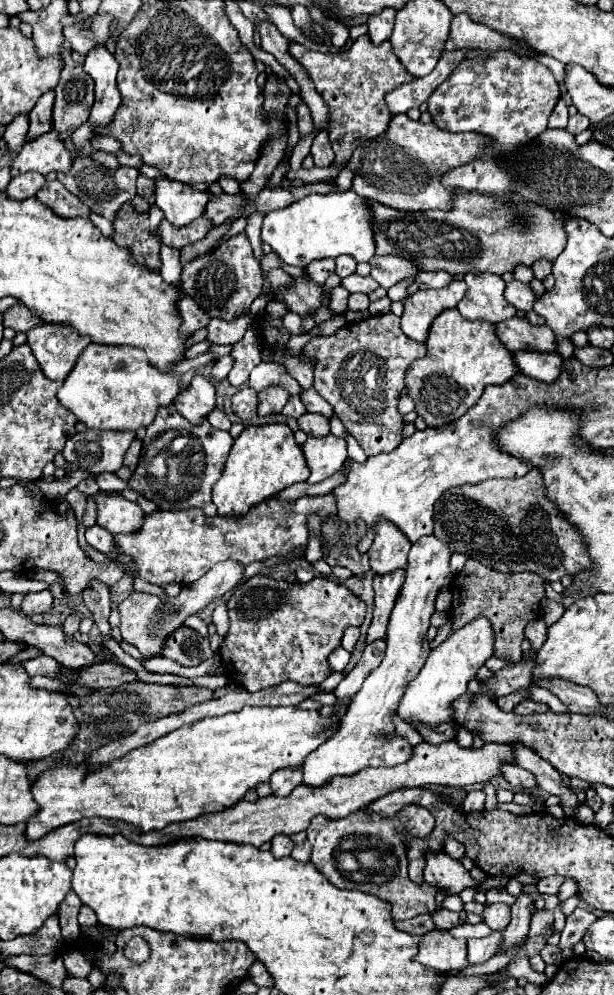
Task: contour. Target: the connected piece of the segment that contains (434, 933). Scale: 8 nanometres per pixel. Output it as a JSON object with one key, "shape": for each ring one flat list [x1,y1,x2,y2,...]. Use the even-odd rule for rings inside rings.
{"shape":[[431,930,421,938,419,954,415,960,435,972,463,970,469,964,467,942,463,938,453,938,443,930]]}

